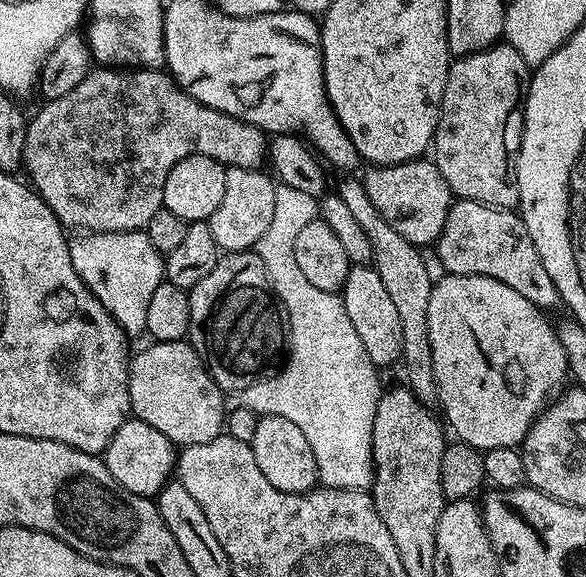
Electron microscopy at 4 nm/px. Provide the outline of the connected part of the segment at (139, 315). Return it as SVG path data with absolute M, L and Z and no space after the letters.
M143 230L105 231L103 233L84 233L73 238L68 244L73 269L82 281L102 301L102 305L118 321L118 325L129 337L143 336L146 332L146 308L154 289L165 282L165 256L150 245L150 237Z

